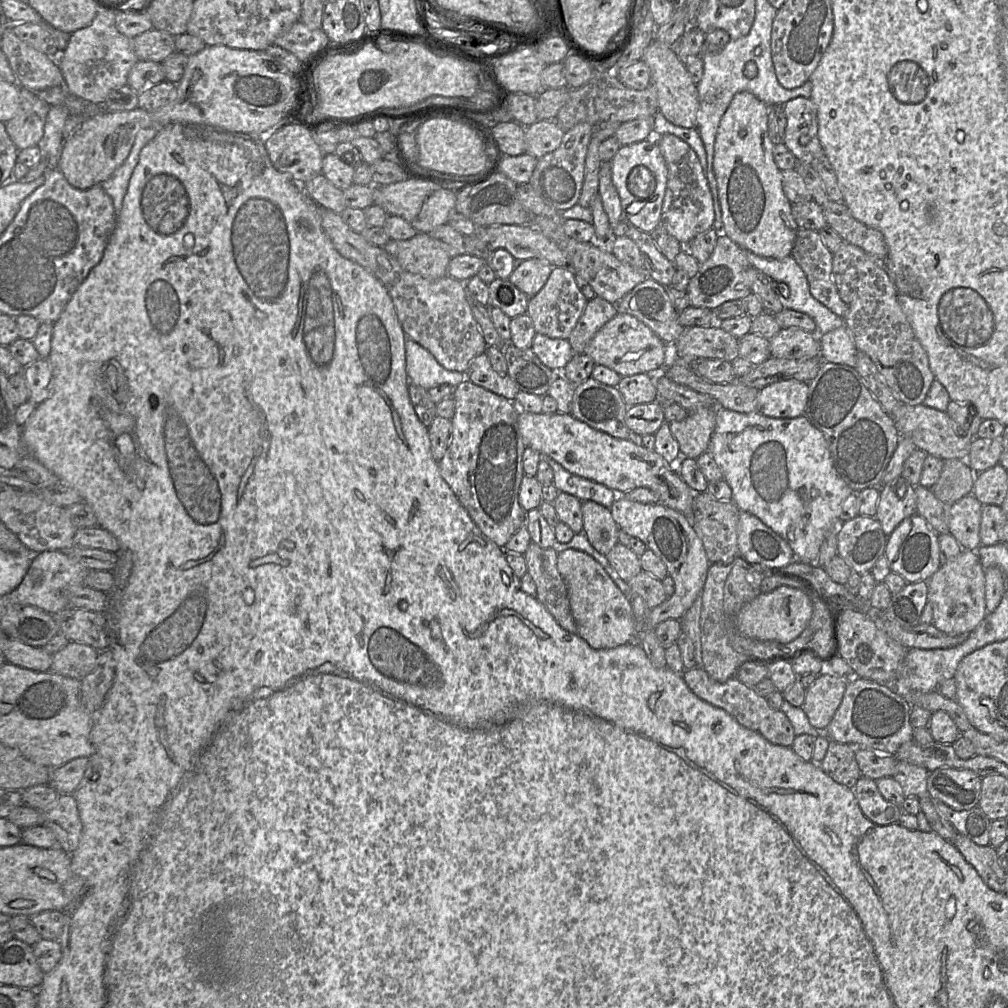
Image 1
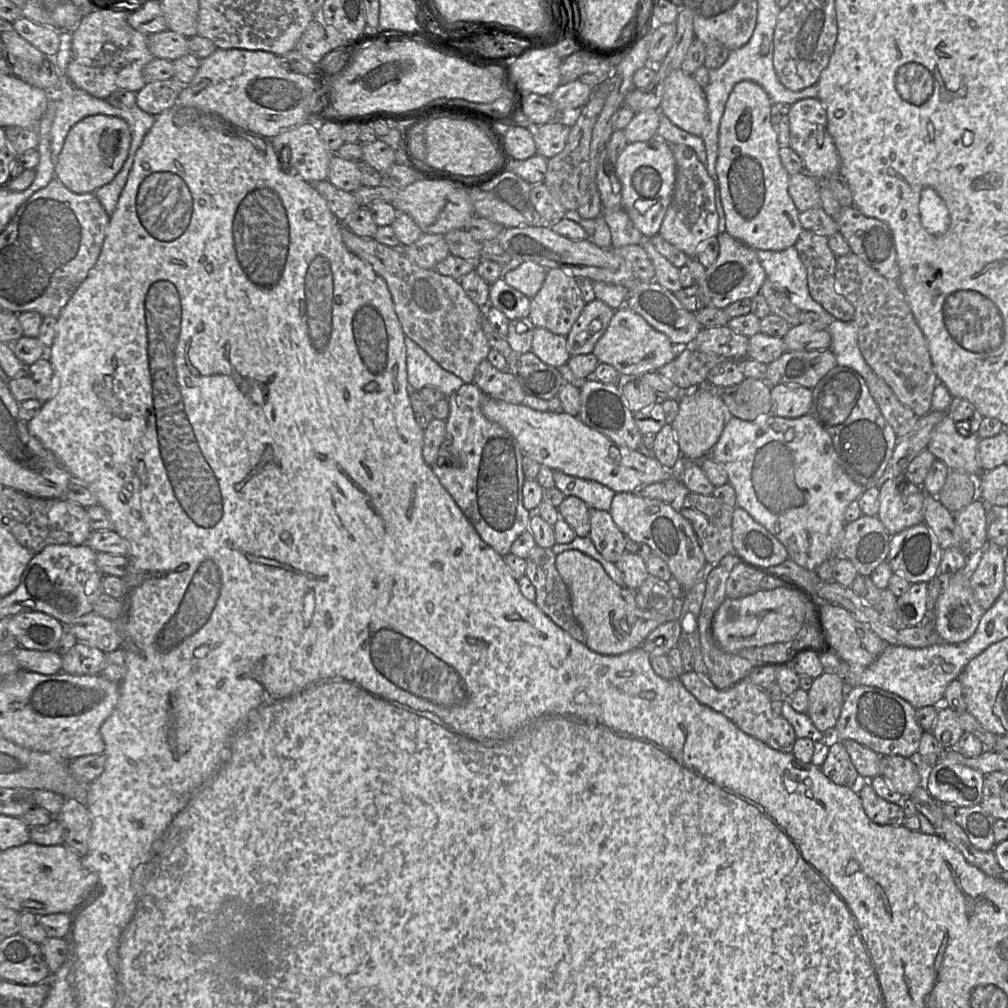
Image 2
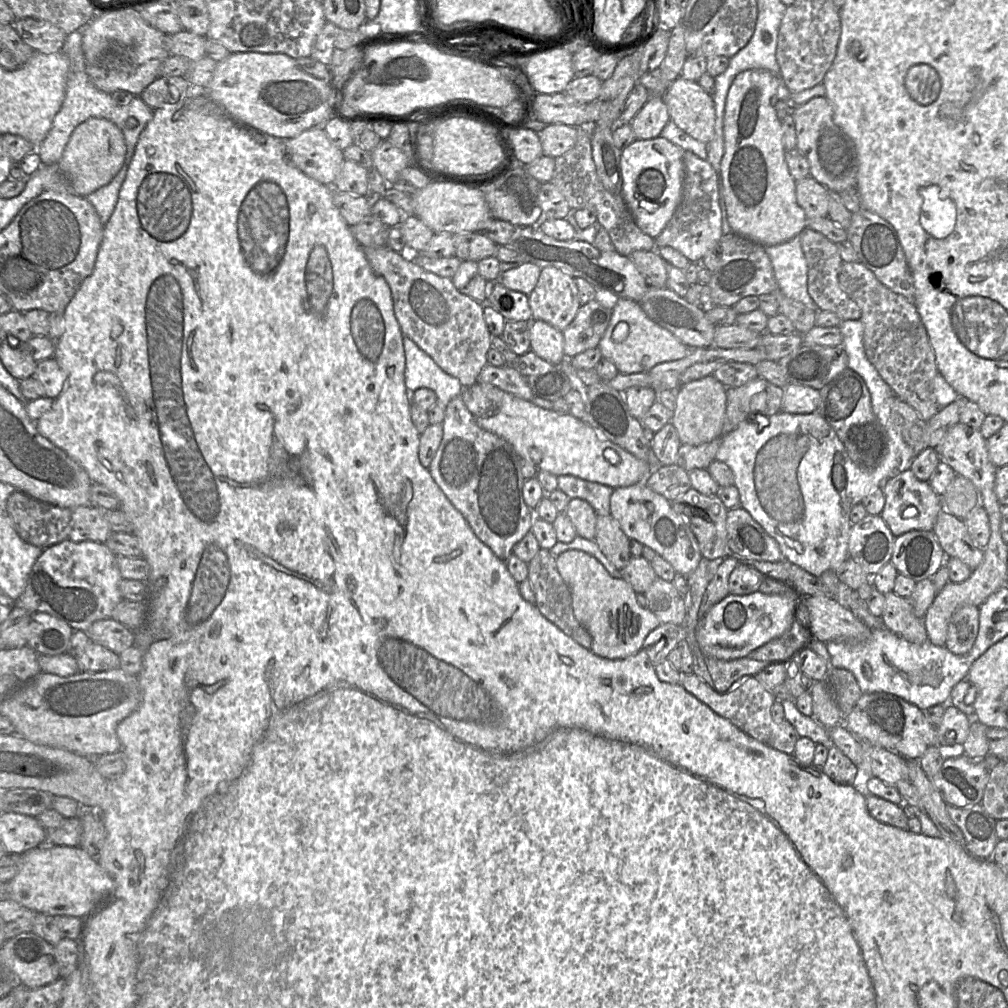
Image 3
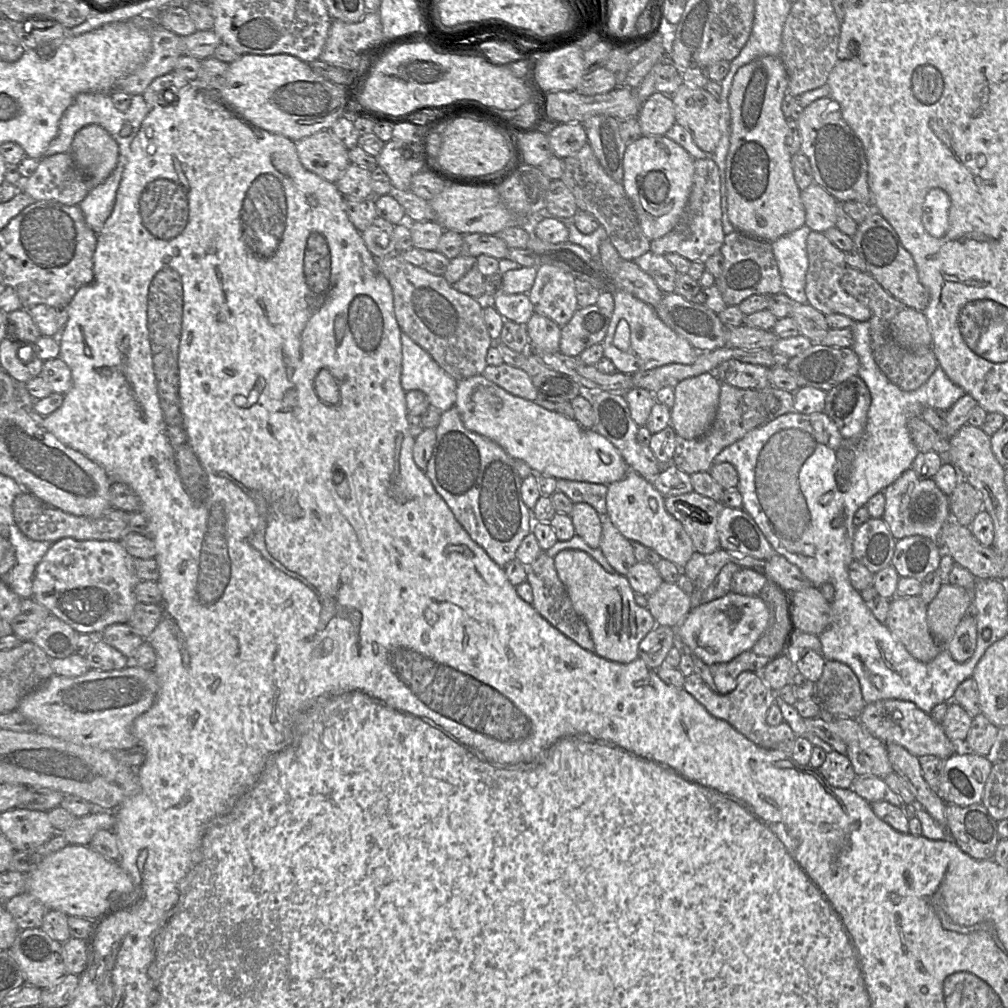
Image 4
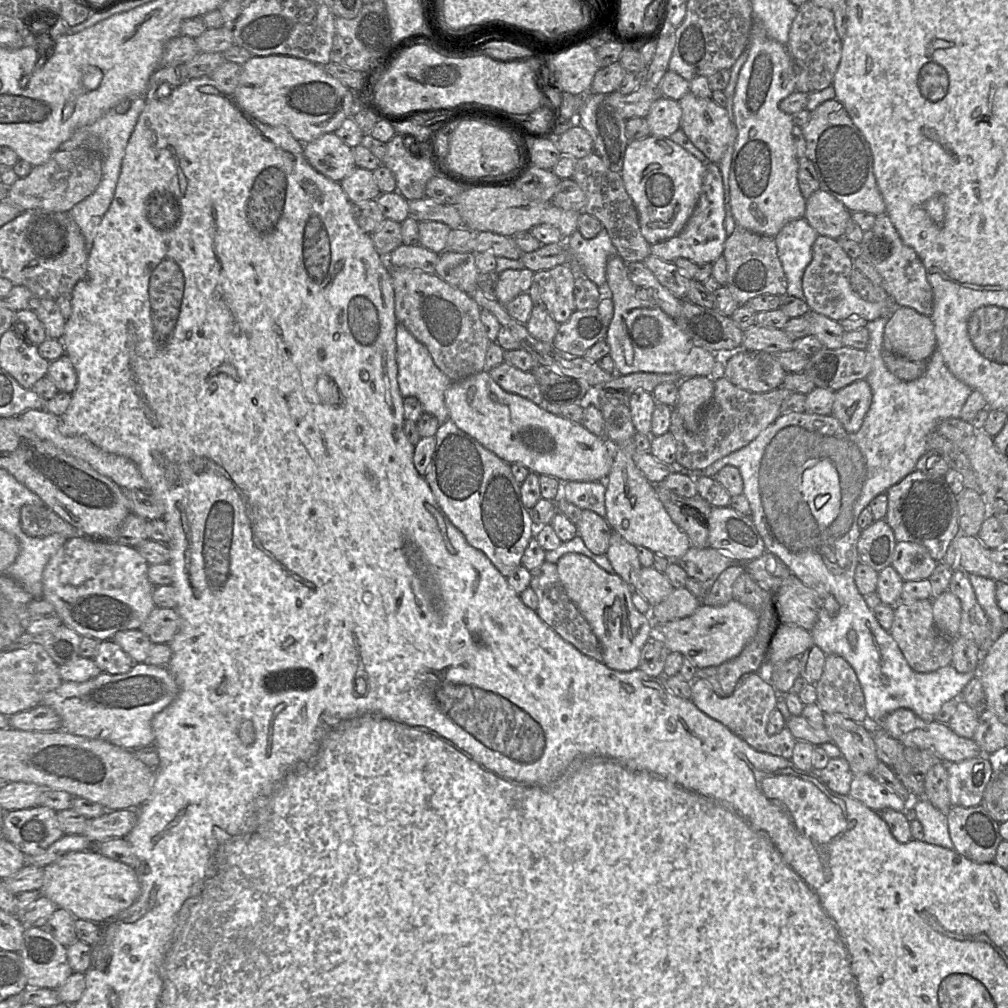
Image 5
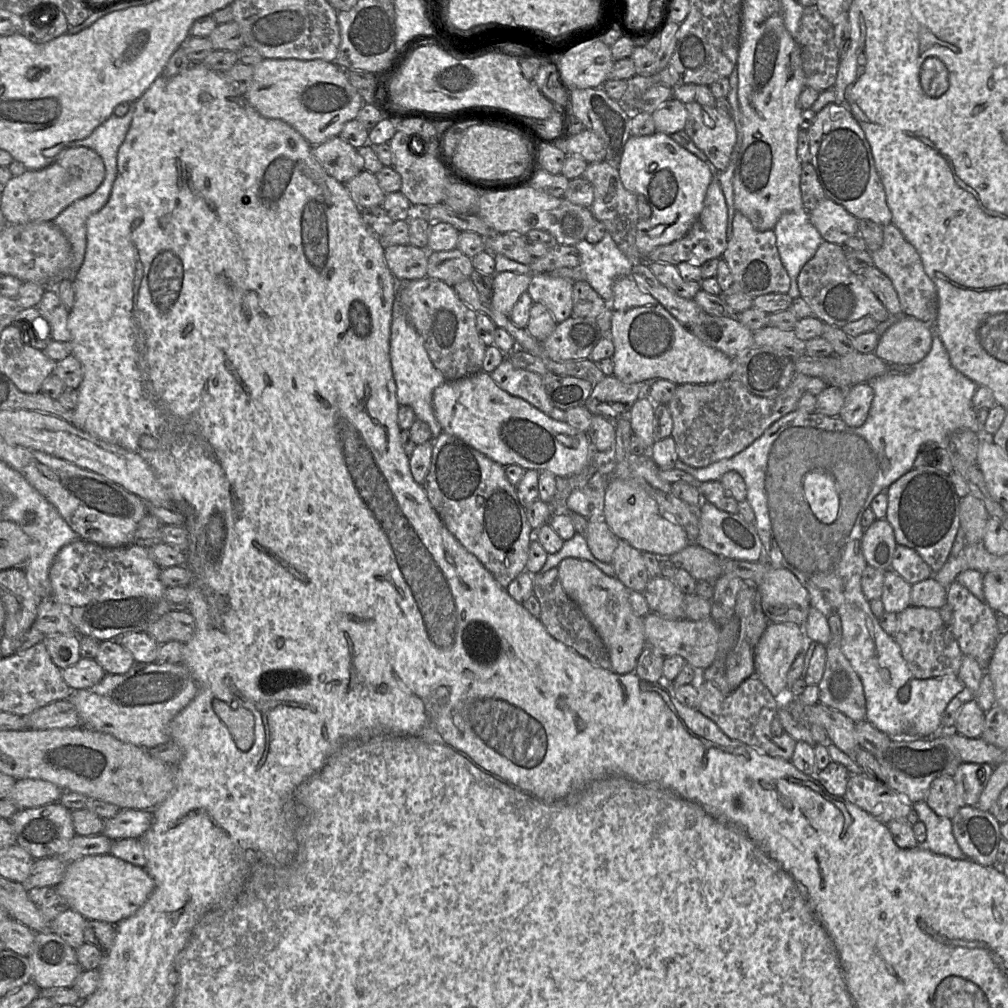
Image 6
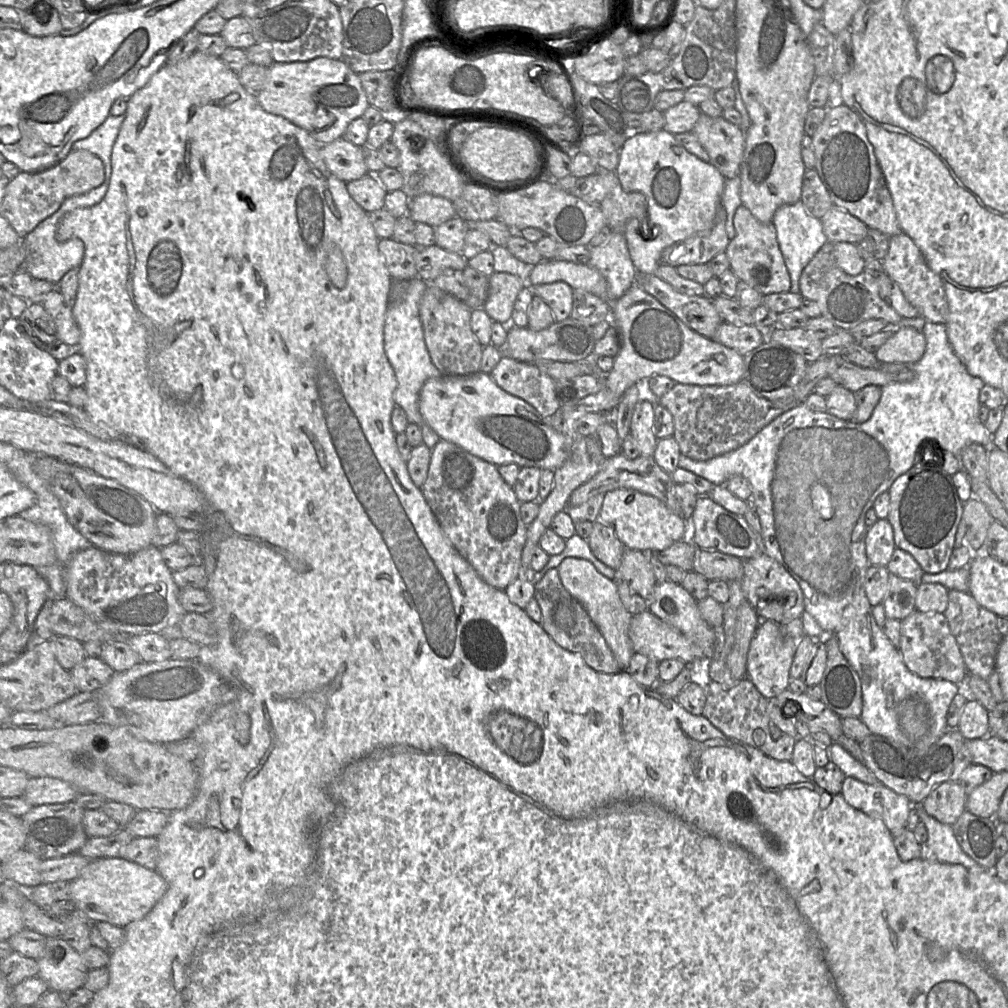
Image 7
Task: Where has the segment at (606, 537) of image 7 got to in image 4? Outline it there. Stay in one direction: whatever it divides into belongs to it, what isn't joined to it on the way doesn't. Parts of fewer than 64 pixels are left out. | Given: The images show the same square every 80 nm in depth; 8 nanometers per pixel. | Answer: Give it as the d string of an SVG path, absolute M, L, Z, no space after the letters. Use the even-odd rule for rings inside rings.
M574 503L570 518L576 534L591 548L599 548L602 534L602 518L597 511L587 503Z

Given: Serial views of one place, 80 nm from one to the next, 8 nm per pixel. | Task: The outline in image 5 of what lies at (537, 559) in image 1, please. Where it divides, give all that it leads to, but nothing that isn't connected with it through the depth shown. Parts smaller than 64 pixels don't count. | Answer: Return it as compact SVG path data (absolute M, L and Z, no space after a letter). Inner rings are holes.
M544 561L538 568L532 570L529 587L535 592L538 598L538 607L536 609L538 616L581 653L601 662L602 649L600 643L589 623L568 597L560 581L556 564Z

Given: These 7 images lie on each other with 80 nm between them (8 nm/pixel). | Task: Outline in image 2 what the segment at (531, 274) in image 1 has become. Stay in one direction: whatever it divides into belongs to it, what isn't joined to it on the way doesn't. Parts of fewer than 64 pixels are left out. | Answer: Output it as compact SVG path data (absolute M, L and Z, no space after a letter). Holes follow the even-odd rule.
M525 261L505 273L503 279L509 286L531 299L540 290L548 270L535 262Z

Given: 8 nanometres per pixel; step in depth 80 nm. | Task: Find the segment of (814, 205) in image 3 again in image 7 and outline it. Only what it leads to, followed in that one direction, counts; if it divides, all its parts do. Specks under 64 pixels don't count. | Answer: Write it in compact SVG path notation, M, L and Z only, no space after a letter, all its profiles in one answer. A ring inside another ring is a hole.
M832 206L822 218L823 232L828 242L858 243L868 235L868 226L848 211Z

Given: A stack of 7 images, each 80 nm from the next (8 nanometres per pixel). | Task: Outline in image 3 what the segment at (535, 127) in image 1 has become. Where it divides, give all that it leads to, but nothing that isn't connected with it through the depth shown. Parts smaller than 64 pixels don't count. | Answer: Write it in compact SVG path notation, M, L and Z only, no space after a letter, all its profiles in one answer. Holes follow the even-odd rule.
M562 123L548 124L538 136L544 156L559 157L571 150L577 141L578 129Z

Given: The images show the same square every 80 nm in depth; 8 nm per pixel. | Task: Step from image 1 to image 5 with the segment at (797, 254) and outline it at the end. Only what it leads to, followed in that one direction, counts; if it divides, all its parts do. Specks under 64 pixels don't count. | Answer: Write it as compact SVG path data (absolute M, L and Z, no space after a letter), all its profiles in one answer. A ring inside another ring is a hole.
M818 234L812 246L812 260L802 277L803 293L810 310L835 321L850 316L860 316L867 321L874 321L884 315L882 304L864 300L852 289L850 274L854 269L853 260L836 239Z

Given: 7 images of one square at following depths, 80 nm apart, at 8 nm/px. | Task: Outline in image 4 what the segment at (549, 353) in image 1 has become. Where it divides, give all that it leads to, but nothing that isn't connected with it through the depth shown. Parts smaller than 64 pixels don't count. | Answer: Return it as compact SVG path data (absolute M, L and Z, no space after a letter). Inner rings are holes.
M534 312L526 327L533 348L548 353L559 351L561 327L553 320Z

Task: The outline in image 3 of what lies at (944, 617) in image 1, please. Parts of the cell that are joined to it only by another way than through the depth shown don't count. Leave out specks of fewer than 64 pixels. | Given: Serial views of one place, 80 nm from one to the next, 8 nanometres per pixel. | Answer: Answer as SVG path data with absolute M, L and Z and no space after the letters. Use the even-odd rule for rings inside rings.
M966 605L957 609L949 622L946 648L956 655L965 655L973 647L979 629L979 607Z

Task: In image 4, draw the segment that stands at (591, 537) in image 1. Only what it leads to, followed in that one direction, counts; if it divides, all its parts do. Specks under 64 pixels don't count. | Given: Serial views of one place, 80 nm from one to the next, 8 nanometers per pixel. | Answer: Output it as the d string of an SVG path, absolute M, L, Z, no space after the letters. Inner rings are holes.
M607 517L602 518L600 547L608 563L615 571L626 576L637 560L631 541L624 537Z

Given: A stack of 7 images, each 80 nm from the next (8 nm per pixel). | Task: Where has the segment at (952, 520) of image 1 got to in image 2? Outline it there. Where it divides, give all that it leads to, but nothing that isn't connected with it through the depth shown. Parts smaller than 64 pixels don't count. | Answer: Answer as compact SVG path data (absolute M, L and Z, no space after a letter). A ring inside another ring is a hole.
M976 499L961 511L952 514L967 547L973 551L976 558L988 544L986 503L981 499Z

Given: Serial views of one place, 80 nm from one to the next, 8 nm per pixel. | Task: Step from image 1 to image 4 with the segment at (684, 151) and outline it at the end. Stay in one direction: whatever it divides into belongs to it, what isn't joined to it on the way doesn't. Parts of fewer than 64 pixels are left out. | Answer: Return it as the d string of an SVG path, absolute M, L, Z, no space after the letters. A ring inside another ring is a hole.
M711 158L695 159L693 185L688 202L674 228L664 236L650 241L650 251L659 255L677 253L691 262L704 263L720 250L724 237L719 168Z

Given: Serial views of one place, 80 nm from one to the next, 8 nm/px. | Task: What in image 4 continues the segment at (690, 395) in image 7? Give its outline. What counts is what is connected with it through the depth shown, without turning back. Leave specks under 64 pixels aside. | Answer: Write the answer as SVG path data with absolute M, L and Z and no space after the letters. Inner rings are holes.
M721 383L719 405L711 428L706 434L697 439L687 440L676 435L673 464L689 475L709 471L715 457L723 449L742 439L748 432L768 421L768 414L762 402L760 391L742 389L727 383Z

